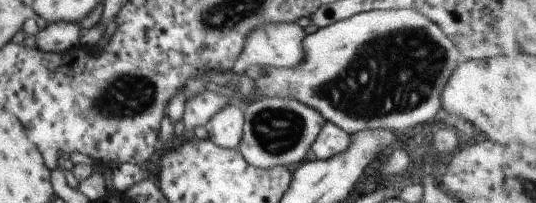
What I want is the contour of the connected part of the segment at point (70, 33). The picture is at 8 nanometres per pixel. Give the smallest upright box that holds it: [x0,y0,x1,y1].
[35,22,80,52]

